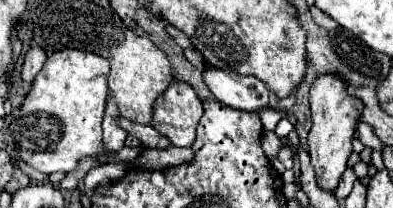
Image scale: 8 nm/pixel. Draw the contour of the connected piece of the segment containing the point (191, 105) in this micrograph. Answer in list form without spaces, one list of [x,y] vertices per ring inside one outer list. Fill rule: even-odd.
[[[174,81],[158,99],[152,127],[176,147],[192,147],[204,107],[196,91],[184,81]]]

